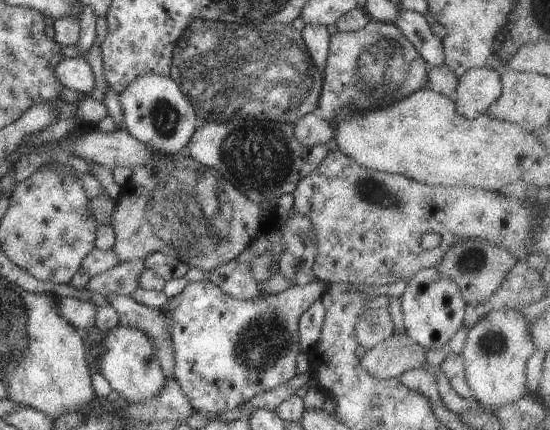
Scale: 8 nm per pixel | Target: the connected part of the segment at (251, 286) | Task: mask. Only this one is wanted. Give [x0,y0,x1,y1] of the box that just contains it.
[207,258,261,299]

